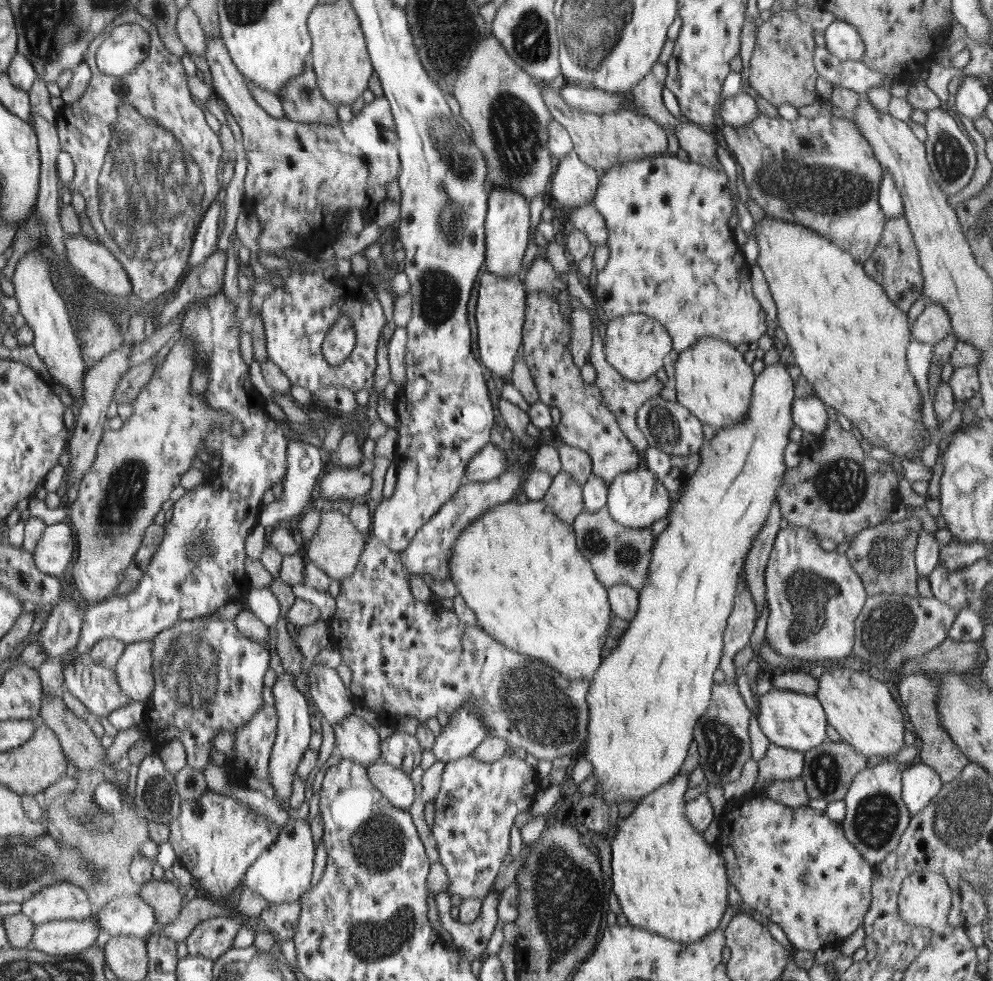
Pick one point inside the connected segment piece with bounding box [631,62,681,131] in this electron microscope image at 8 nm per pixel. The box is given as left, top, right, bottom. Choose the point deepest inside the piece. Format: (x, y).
(647, 94)

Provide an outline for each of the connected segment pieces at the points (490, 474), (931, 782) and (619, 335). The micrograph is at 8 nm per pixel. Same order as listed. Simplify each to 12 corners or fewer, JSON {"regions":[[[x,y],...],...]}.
{"regions":[[[488,444],[467,465],[463,483],[484,483],[506,469],[504,446]],[[902,767],[902,800],[910,816],[942,788],[934,768]],[[642,313],[610,319],[607,361],[645,381],[672,350],[664,325]]]}

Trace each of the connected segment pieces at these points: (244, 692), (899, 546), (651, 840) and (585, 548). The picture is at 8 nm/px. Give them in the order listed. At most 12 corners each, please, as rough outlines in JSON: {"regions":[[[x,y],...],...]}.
{"regions":[[[178,621],[154,644],[143,718],[202,773],[214,736],[264,707],[270,648],[234,621]],[[911,515],[856,534],[845,554],[867,595],[920,598]],[[690,774],[612,837],[628,924],[679,944],[728,906],[719,848],[684,814]],[[578,514],[578,550],[605,587],[638,592],[655,534],[612,519]]]}

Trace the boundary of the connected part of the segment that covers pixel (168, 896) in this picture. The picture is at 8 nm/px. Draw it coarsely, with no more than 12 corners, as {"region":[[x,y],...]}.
{"region":[[150,879],[138,895],[164,926],[179,918],[182,894],[174,882]]}

